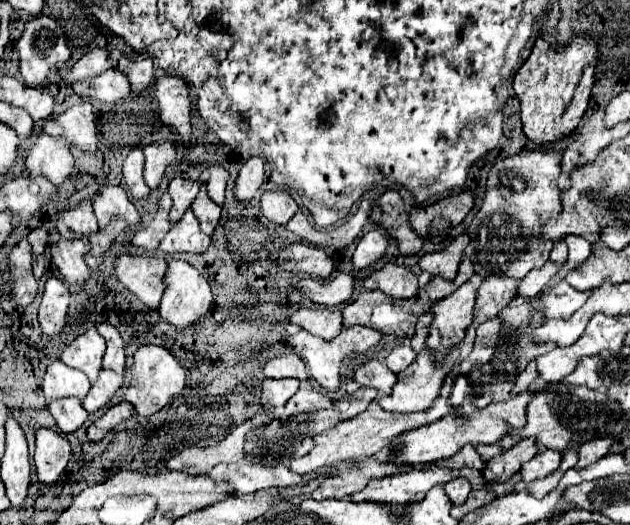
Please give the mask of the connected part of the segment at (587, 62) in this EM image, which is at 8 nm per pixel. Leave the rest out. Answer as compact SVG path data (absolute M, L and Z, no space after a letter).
M587 35L575 37L563 49L549 49L543 37L537 39L529 59L513 79L513 89L521 103L521 123L527 139L537 145L547 145L571 135L571 131L579 125L579 119L583 117L591 97L595 55L597 45Z

